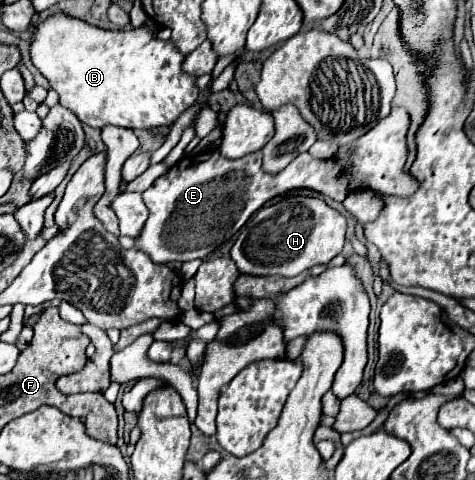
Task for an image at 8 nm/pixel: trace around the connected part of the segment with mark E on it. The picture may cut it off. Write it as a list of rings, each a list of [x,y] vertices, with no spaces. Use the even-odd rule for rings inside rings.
[[[395,108],[387,118],[371,128],[371,132],[343,146],[337,156],[329,160],[317,160],[305,152],[277,174],[265,174],[261,170],[259,152],[239,160],[223,160],[219,150],[205,150],[185,156],[143,192],[149,218],[135,238],[135,248],[145,252],[155,264],[205,258],[223,242],[233,238],[249,220],[249,216],[267,200],[295,188],[311,188],[337,202],[343,202],[351,190],[361,186],[399,198],[411,196],[417,192],[419,182],[409,170],[405,170],[409,156],[407,130],[409,114],[403,108]]]

